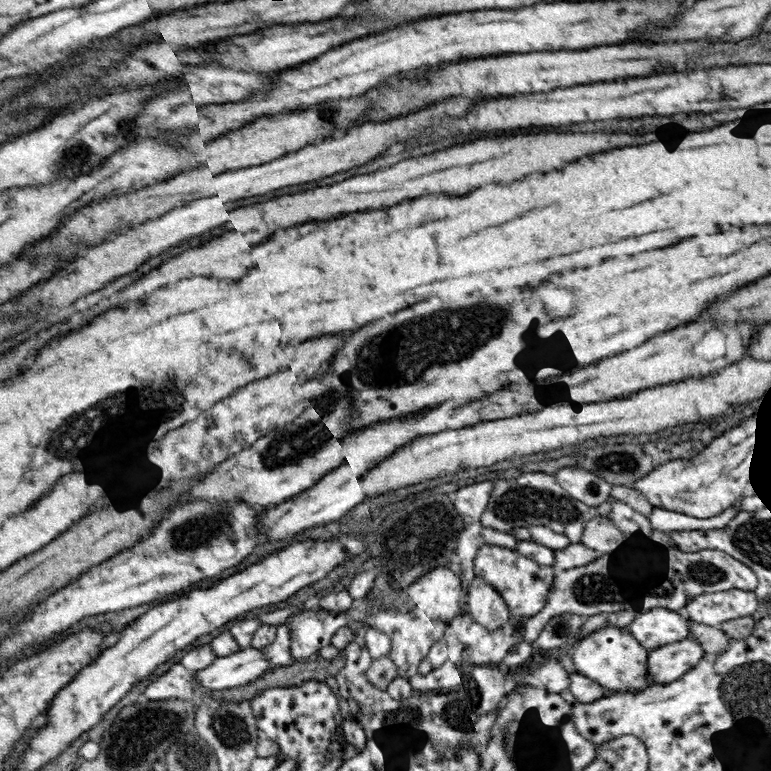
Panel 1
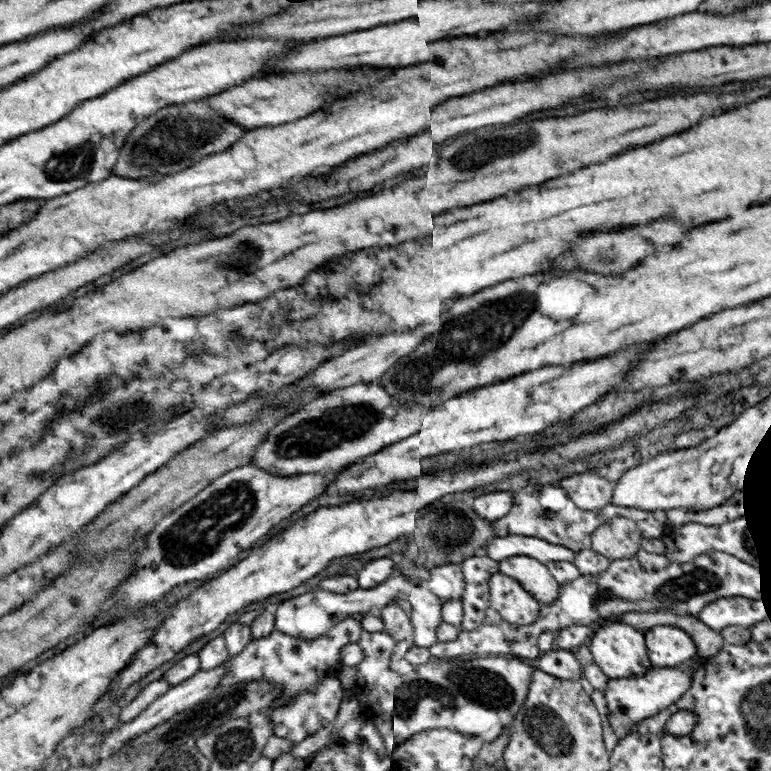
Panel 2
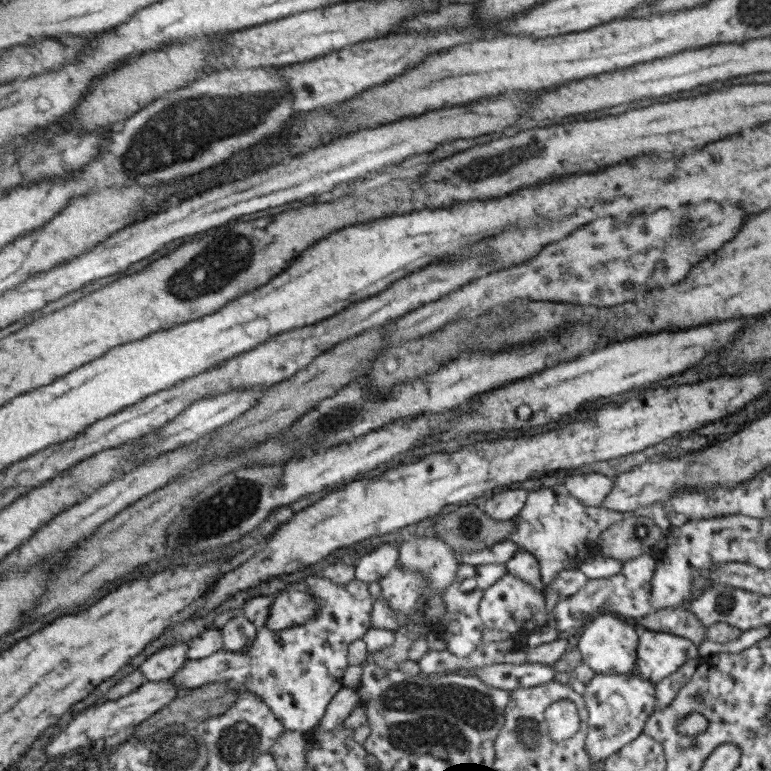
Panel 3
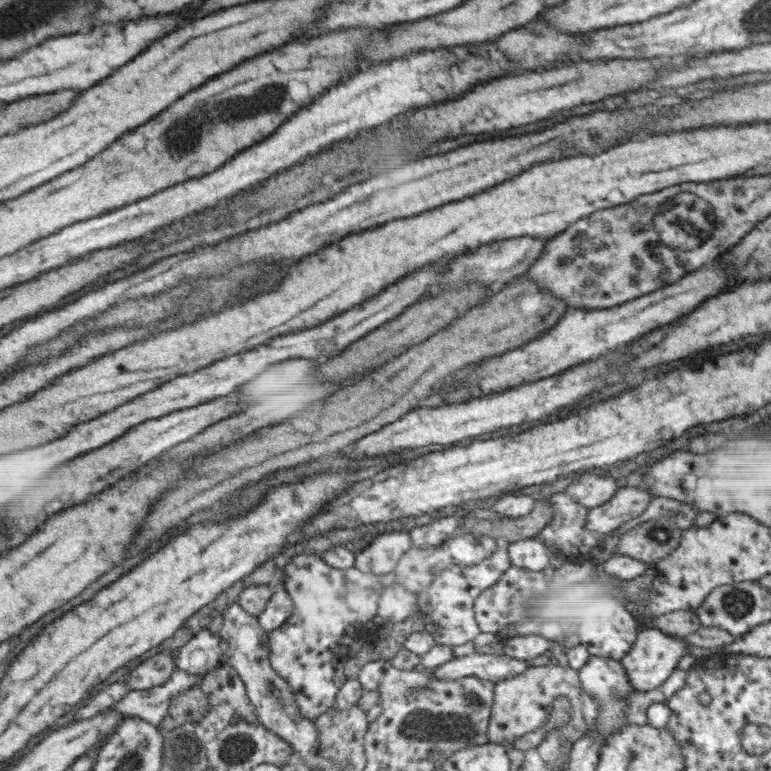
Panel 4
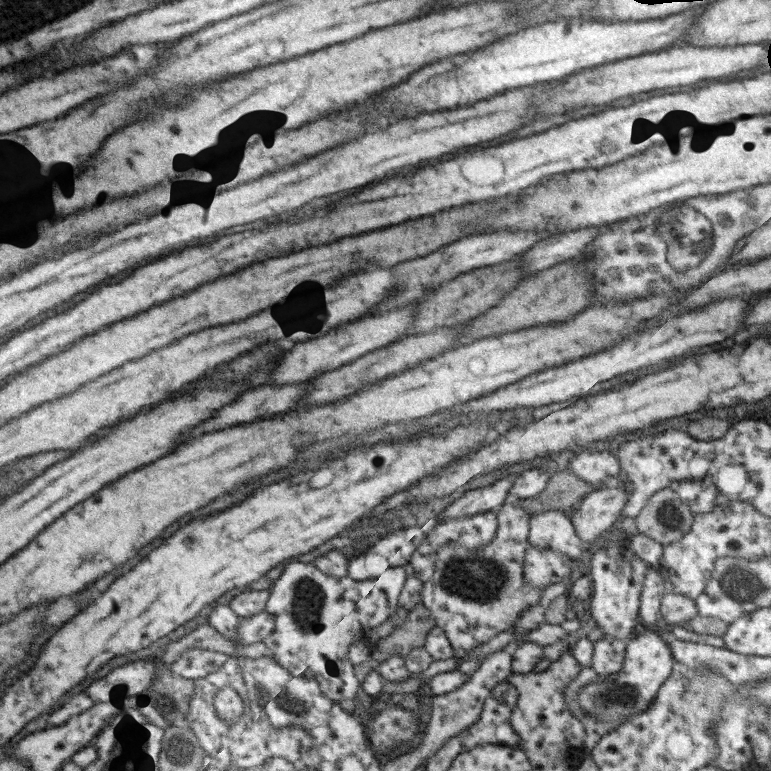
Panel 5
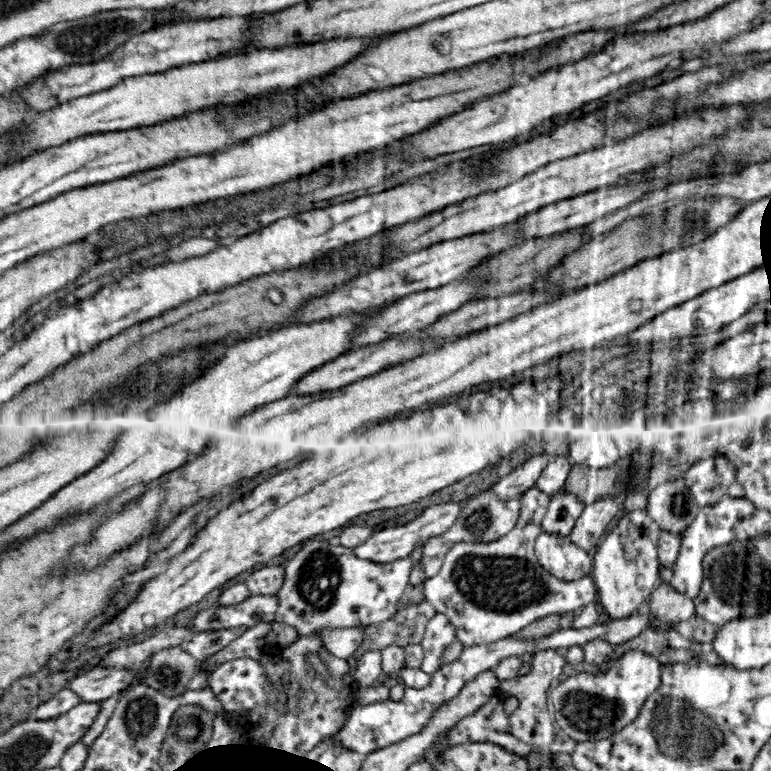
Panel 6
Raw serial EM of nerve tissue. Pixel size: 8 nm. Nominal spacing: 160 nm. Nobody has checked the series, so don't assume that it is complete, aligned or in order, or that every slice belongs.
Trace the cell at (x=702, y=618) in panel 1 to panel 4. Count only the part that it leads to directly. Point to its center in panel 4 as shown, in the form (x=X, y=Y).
(x=738, y=607)

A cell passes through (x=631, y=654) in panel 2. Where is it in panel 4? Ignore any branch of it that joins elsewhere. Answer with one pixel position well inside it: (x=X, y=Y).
(x=607, y=631)

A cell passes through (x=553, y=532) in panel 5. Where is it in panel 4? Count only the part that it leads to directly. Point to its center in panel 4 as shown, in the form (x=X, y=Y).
(x=530, y=554)

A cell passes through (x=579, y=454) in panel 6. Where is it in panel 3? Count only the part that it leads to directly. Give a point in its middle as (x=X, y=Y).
(x=590, y=490)

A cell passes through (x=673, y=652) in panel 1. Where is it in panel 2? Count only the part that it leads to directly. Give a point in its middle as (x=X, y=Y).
(x=627, y=701)

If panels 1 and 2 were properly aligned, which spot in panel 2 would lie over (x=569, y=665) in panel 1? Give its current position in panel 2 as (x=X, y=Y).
(x=591, y=668)

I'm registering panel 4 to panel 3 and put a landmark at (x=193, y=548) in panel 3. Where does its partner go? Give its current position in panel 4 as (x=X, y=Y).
(x=193, y=542)

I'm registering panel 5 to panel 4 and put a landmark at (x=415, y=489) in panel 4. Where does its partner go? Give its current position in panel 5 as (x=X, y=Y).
(x=410, y=493)

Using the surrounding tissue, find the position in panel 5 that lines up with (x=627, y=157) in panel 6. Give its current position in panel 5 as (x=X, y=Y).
(x=623, y=167)

